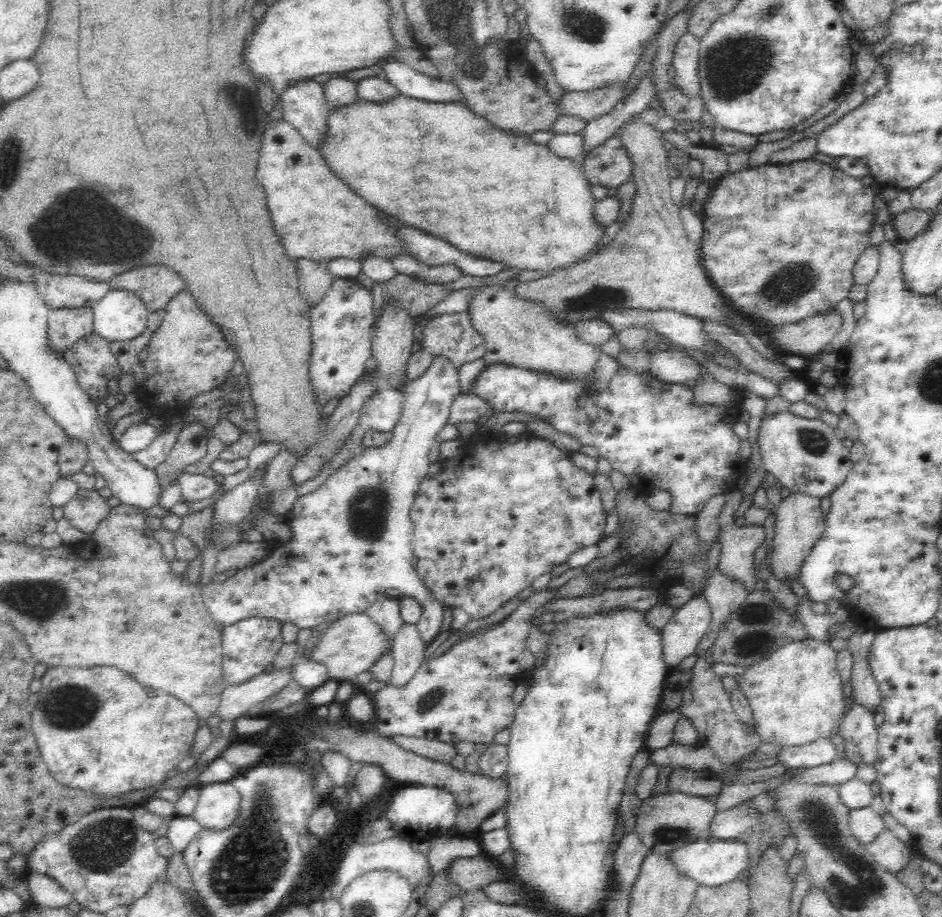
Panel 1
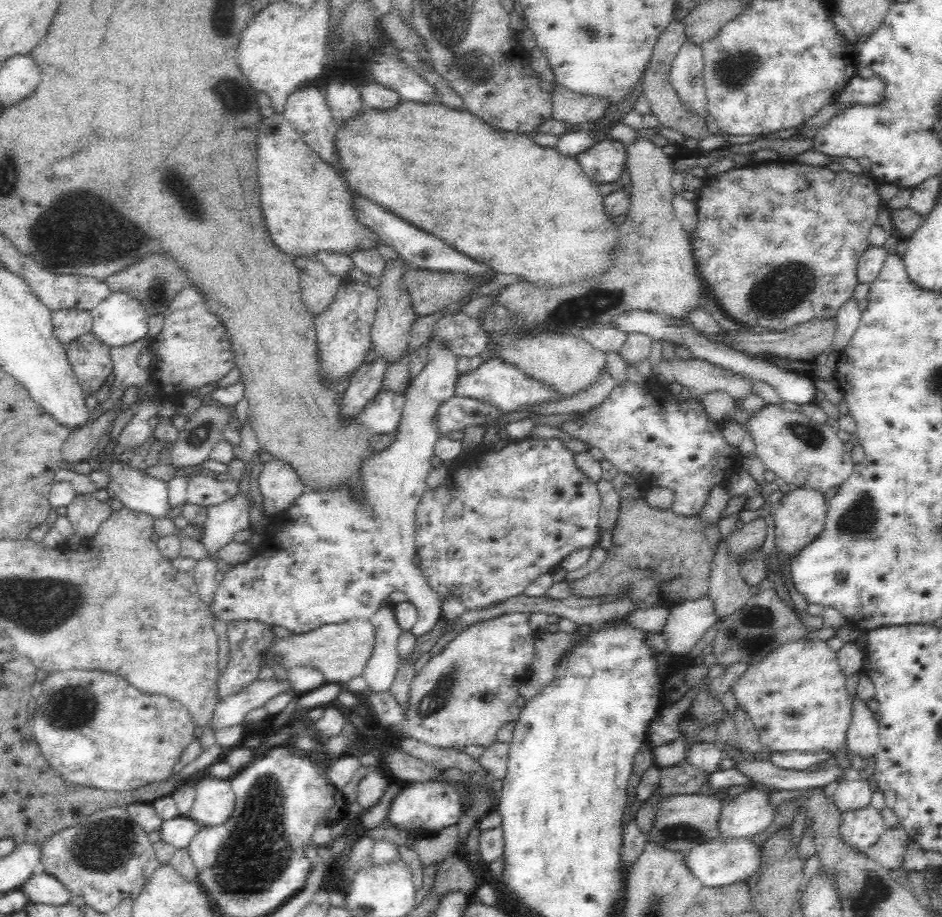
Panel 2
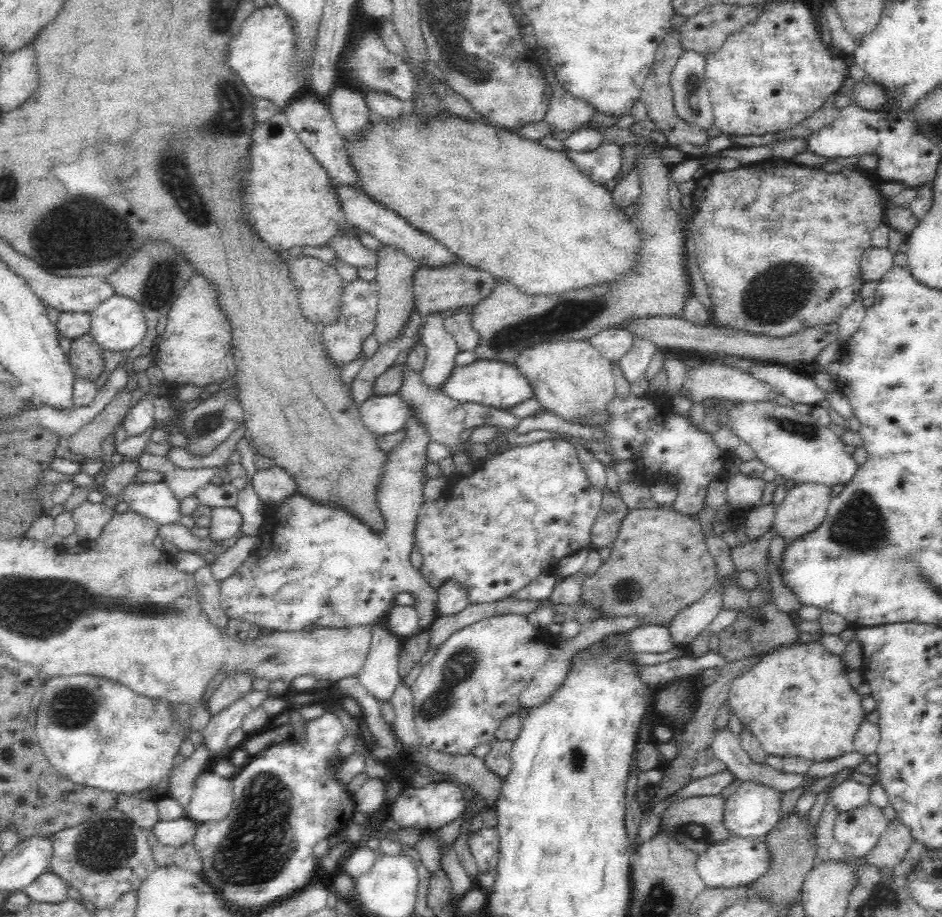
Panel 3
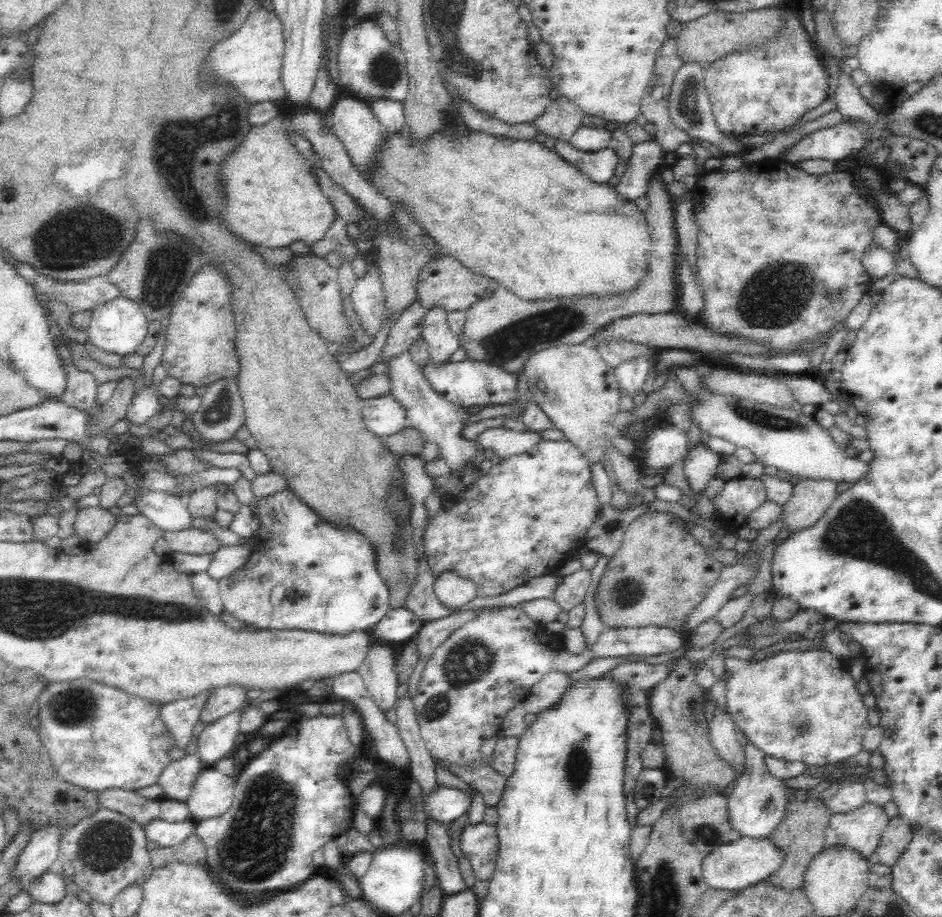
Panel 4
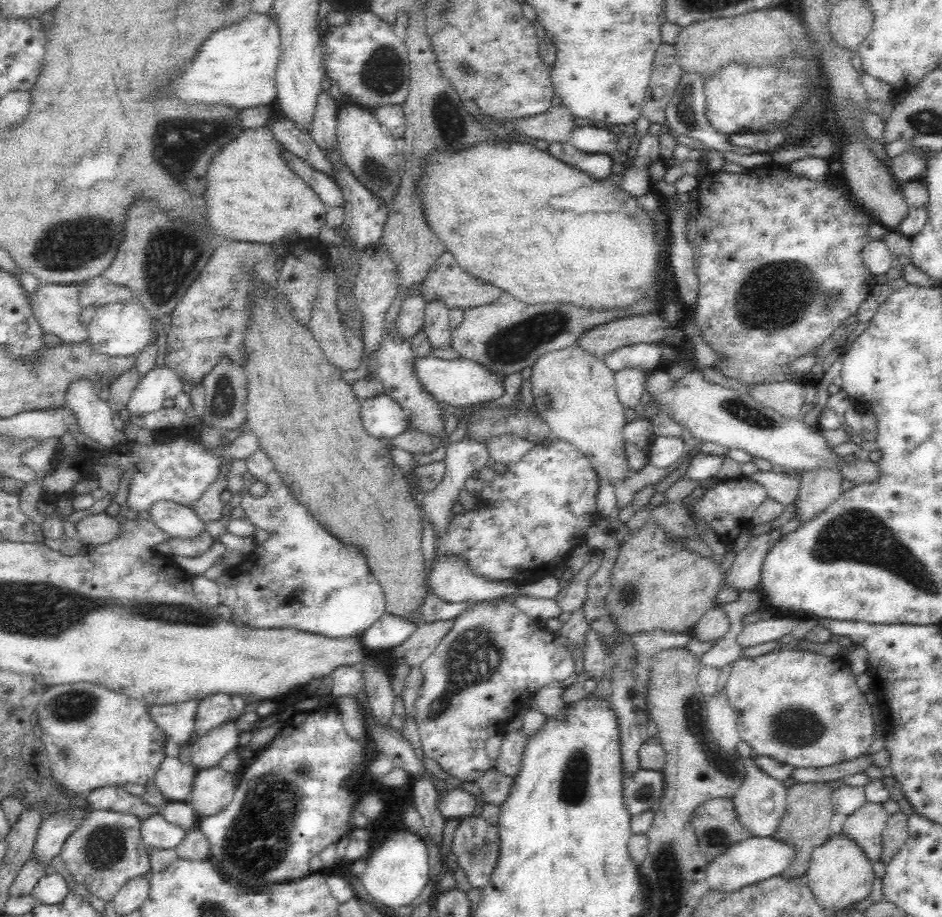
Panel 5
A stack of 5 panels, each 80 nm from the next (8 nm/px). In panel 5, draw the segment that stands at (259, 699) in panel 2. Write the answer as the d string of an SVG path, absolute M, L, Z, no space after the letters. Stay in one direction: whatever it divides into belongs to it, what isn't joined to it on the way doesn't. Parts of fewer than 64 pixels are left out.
M228 721L220 727L210 730L204 736L194 738L191 742L191 763L196 770L216 766L221 758L232 750L238 749L239 730L235 721Z

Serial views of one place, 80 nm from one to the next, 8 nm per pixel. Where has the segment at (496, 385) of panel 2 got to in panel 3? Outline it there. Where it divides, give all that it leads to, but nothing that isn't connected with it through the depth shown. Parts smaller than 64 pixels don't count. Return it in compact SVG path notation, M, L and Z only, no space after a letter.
M474 360L468 364L455 364L450 376L442 382L440 390L460 403L478 403L496 408L510 408L533 398L532 387L517 367L498 360Z

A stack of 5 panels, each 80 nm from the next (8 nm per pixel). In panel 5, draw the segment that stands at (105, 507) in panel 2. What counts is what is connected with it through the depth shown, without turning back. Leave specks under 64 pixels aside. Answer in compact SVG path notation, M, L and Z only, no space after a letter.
M105 512L83 518L78 522L76 529L78 540L88 546L99 546L112 542L122 532L122 526L116 518Z

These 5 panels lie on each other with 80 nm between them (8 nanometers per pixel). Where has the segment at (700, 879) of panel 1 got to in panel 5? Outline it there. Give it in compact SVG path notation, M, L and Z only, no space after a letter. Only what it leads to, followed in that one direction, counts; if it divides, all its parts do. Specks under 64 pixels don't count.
M754 836L730 845L720 856L711 860L706 867L707 881L710 890L725 893L756 884L764 879L781 875L795 859L793 844L772 837Z

